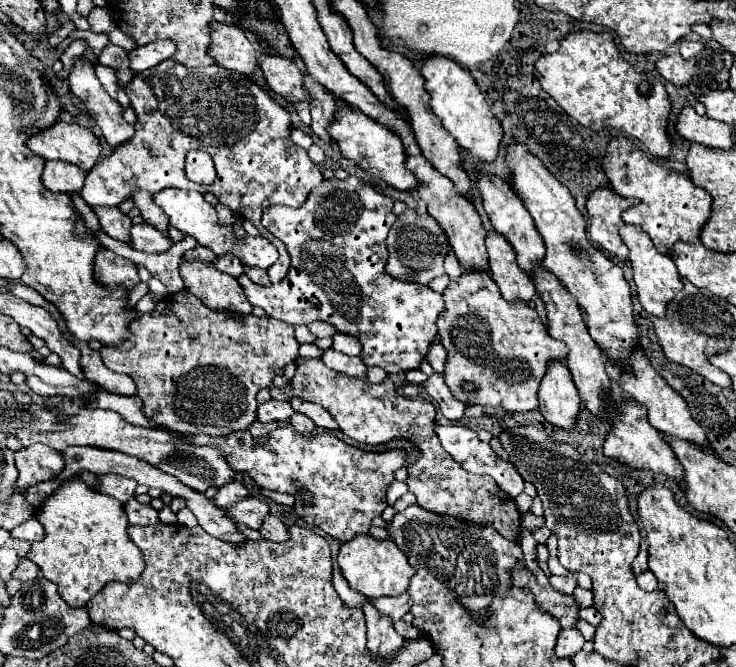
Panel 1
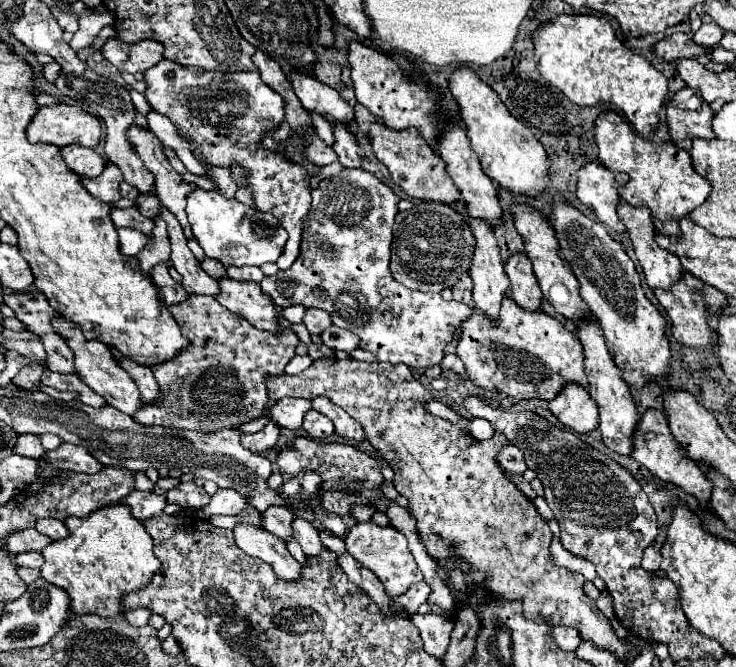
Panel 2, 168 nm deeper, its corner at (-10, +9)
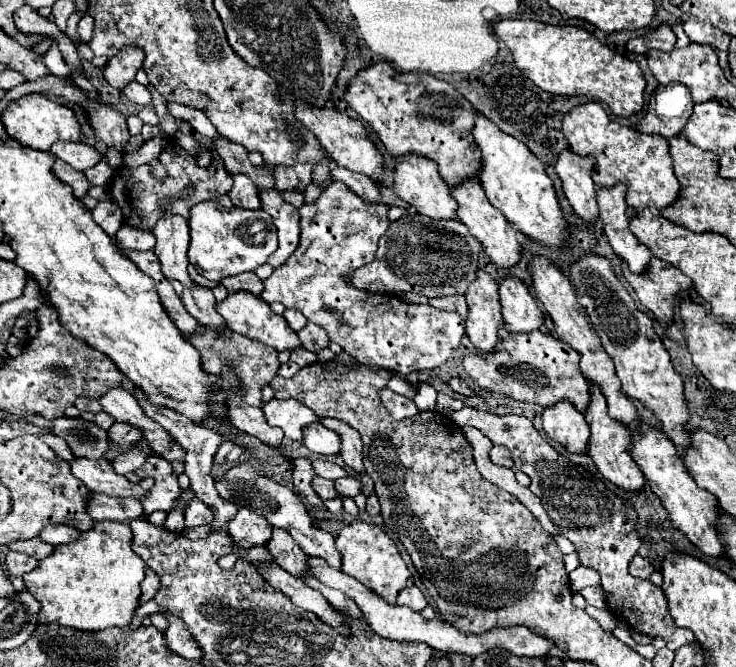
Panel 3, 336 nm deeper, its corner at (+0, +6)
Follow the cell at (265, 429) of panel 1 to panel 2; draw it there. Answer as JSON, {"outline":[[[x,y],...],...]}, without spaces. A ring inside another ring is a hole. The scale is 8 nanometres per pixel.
{"outline":[[[269,422],[263,430],[255,432],[255,434],[245,434],[243,438],[243,446],[249,448],[251,452],[265,452],[269,448],[273,448],[281,438],[281,428],[275,426],[275,422]]]}

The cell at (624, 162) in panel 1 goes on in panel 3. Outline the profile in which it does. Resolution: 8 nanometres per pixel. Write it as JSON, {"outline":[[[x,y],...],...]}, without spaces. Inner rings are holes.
{"outline":[[[587,101],[573,107],[573,111],[563,115],[563,133],[569,141],[569,147],[579,155],[595,157],[593,181],[601,187],[613,187],[615,183],[627,185],[627,205],[635,211],[645,207],[655,207],[661,211],[671,205],[679,195],[679,181],[673,173],[669,145],[665,137],[645,135],[637,129],[623,127],[611,121],[597,101]]]}

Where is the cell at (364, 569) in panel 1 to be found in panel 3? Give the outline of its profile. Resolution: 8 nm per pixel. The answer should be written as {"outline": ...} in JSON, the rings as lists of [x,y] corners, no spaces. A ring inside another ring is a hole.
{"outline":[[[355,521],[355,523],[345,525],[335,539],[335,547],[341,553],[341,561],[343,561],[341,571],[355,577],[359,583],[369,587],[371,591],[375,591],[389,605],[395,605],[397,593],[401,589],[413,585],[413,575],[407,569],[403,557],[399,555],[395,541],[381,527],[373,523]]]}

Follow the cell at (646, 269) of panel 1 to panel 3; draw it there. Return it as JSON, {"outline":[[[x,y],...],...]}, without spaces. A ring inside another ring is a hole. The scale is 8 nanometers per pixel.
{"outline":[[[617,183],[609,189],[597,189],[597,205],[599,217],[603,221],[605,235],[613,251],[629,265],[633,273],[643,273],[647,269],[649,259],[653,257],[651,251],[637,241],[637,237],[629,231],[629,217],[627,217],[627,203],[625,203],[625,185]]]}

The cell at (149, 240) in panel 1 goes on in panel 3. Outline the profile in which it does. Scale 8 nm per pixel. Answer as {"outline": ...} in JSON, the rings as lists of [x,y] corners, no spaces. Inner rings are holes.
{"outline":[[[99,201],[95,209],[91,209],[91,215],[93,215],[93,221],[109,235],[113,237],[117,231],[119,231],[119,223],[123,221],[123,215],[121,215],[121,209],[113,203],[113,201]]]}

